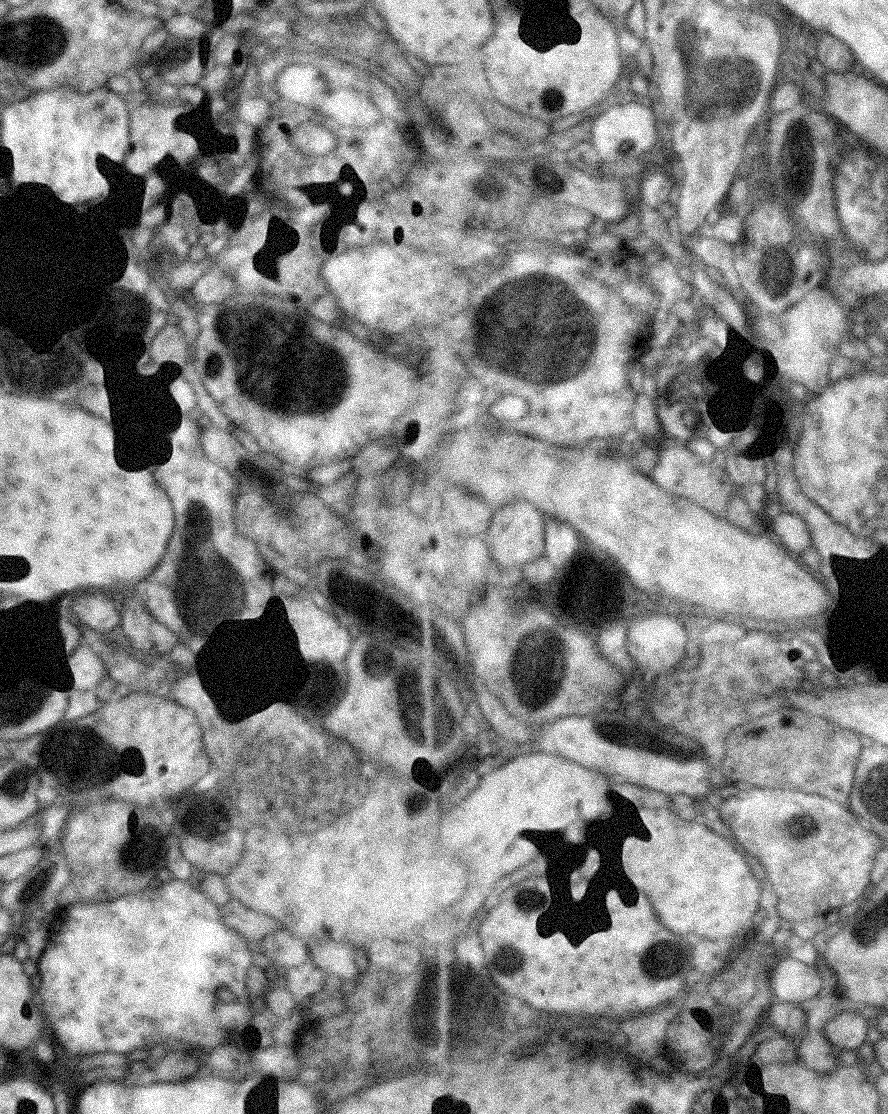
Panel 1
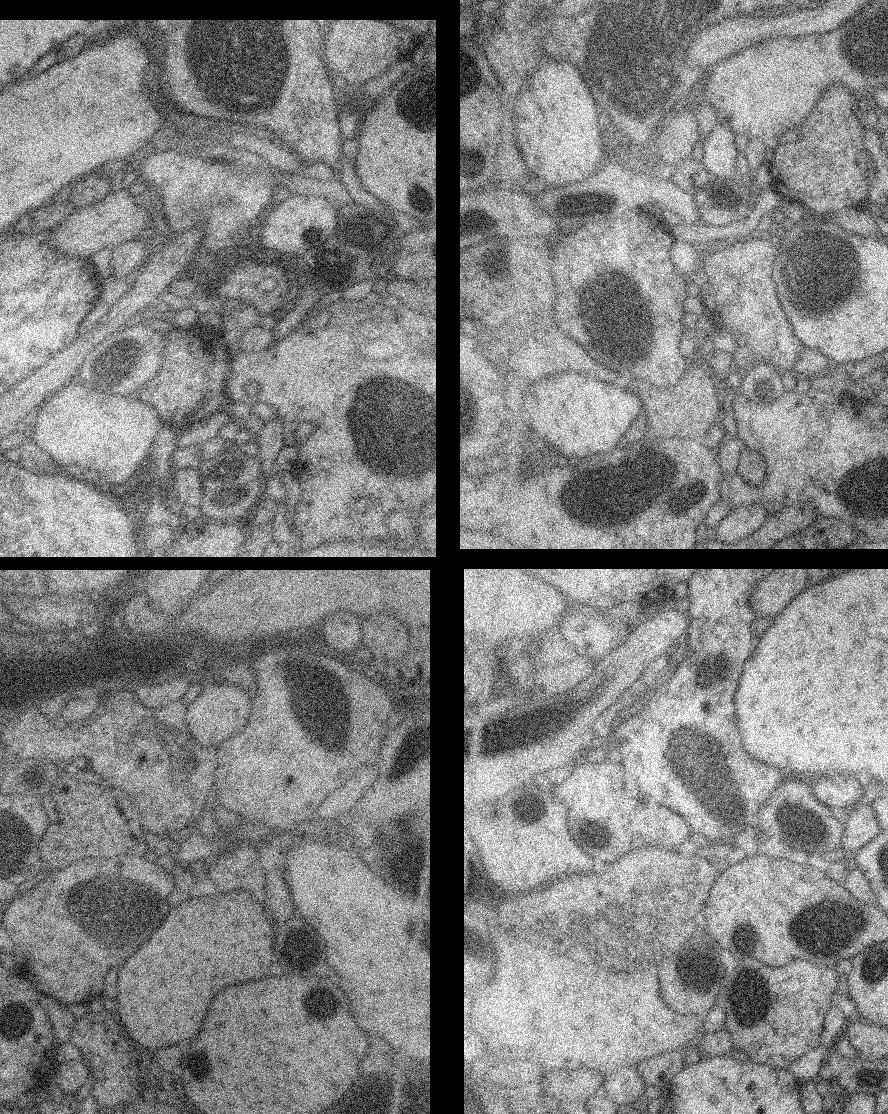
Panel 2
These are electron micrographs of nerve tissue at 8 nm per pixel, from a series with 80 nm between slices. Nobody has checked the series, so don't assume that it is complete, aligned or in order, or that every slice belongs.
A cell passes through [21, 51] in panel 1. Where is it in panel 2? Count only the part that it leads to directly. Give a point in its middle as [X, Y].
[830, 170]

